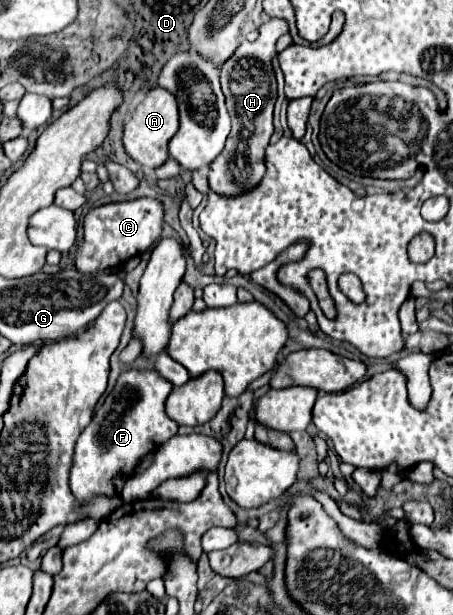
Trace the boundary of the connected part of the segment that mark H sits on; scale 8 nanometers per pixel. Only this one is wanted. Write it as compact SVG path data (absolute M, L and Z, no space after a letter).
M269 20L261 24L255 42L241 42L235 56L221 68L221 88L227 98L227 110L233 120L233 130L223 152L209 166L209 186L219 196L241 196L255 188L265 176L265 148L273 134L273 106L277 100L277 82L273 72L275 42L287 34L285 20Z

